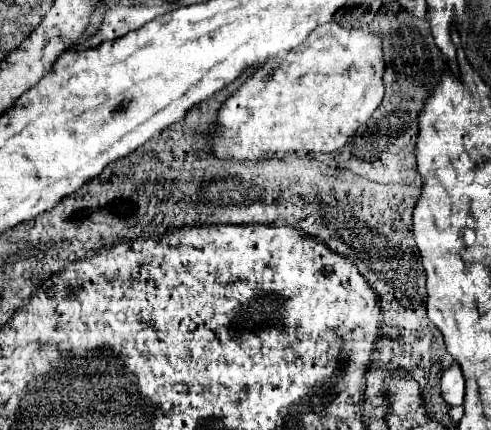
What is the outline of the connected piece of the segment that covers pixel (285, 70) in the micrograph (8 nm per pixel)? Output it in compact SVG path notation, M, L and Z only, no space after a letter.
M338 23L316 27L308 39L286 55L258 67L220 107L208 145L224 161L264 161L276 153L334 153L364 125L384 97L384 63L380 39L364 29L344 29Z

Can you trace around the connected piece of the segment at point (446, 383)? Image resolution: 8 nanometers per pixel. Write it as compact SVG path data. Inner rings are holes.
M456 363L442 373L442 397L448 405L462 405L464 401L464 375Z

